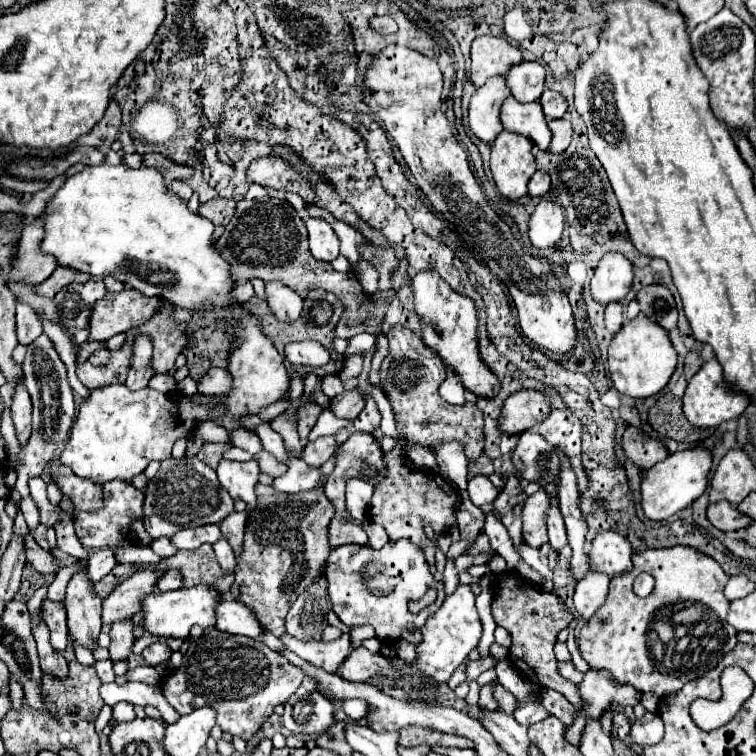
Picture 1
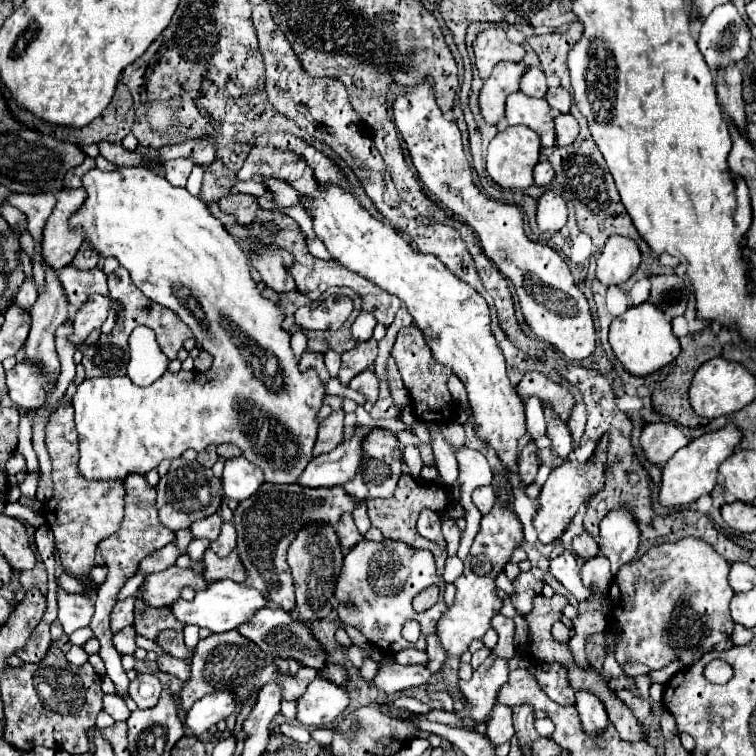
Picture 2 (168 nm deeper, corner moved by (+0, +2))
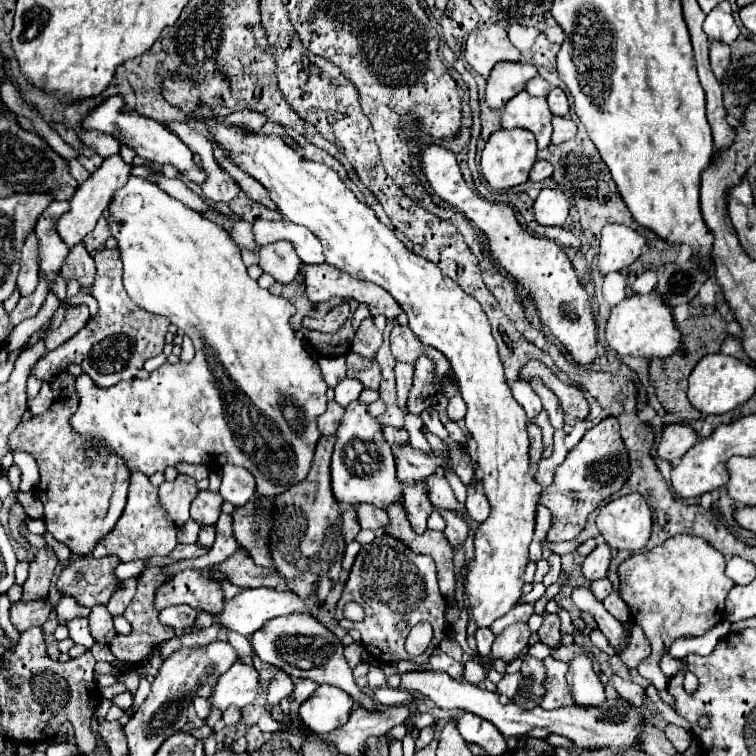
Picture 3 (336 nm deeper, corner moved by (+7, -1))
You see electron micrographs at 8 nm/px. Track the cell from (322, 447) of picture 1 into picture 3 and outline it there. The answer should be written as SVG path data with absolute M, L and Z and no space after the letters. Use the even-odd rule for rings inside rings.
M336 401L328 403L326 413L322 413L318 417L320 435L336 435L336 429L338 429L338 425L342 421L342 415L344 415L344 407L340 407Z

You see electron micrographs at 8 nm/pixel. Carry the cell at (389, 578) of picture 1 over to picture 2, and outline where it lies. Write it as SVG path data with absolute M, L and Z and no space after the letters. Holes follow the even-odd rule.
M363 540L357 546L353 546L349 554L345 554L343 570L337 580L337 590L335 590L339 604L351 602L353 608L357 610L337 610L337 612L343 624L351 624L359 628L367 636L371 646L375 646L379 652L387 656L393 656L405 648L425 650L427 648L425 638L429 634L435 634L439 616L443 616L447 606L441 596L441 600L431 610L419 614L413 610L411 600L431 584L445 590L445 582L443 578L437 576L435 558L429 550L411 548L399 540L383 540L383 542ZM407 620L417 620L421 624L421 636L415 644L407 642L401 636L401 628Z

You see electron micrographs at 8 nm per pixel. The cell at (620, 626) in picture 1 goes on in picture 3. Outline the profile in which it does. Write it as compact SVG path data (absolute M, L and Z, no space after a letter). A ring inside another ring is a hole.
M676 535L648 553L636 553L620 563L620 597L652 645L652 653L638 665L638 673L656 689L662 689L664 679L658 663L670 645L680 637L700 637L724 619L724 599L734 585L724 575L724 567L722 553L692 535Z

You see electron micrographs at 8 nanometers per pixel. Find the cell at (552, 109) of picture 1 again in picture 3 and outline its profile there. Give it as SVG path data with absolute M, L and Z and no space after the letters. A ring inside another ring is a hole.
M554 87L550 93L548 93L548 105L550 105L550 111L552 111L552 115L562 115L562 117L566 117L568 115L568 111L570 111L570 105L568 105L568 99L566 99L566 95L564 95L564 91L562 89L558 89L558 87Z

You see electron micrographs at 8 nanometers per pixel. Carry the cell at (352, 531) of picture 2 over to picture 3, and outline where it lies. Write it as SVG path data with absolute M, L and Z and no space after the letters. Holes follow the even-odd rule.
M348 509L342 513L342 537L346 543L350 543L360 531L360 525L356 523L356 513L354 509Z

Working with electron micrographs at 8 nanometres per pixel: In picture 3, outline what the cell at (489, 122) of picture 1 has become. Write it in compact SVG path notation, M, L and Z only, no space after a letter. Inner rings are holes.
M500 61L494 65L488 81L484 101L490 109L502 109L518 91L524 91L526 83L536 75L536 67L528 63L508 63Z

